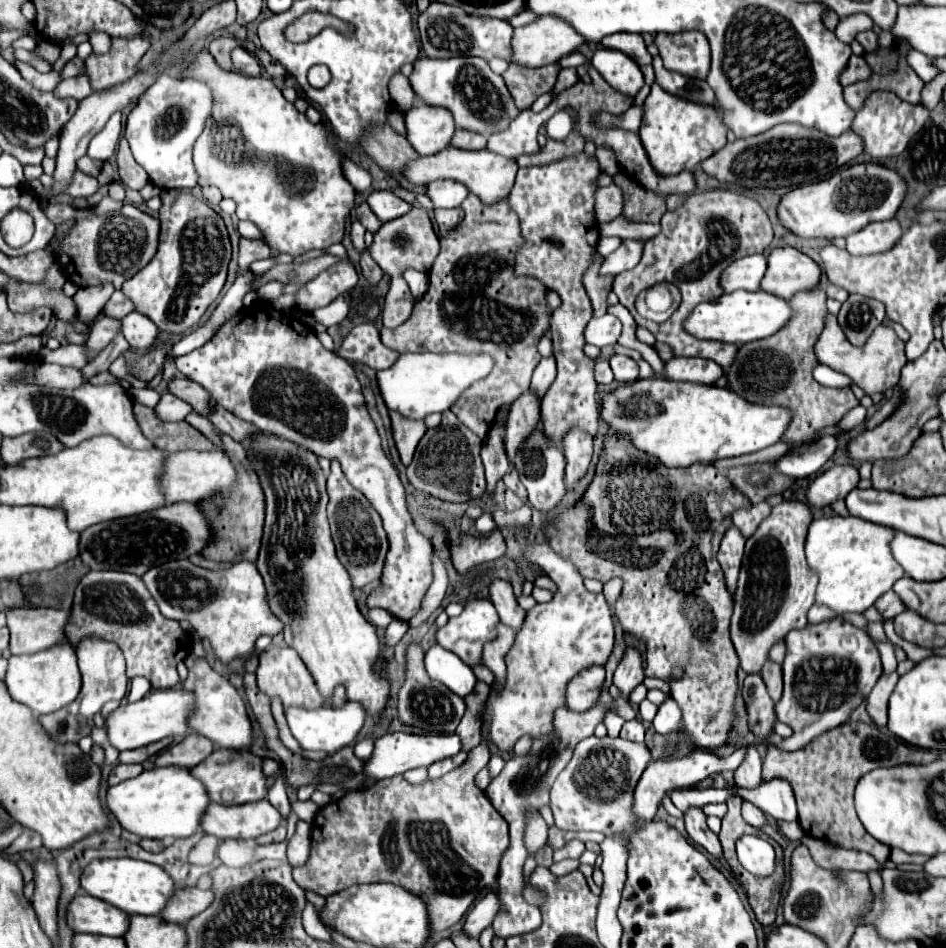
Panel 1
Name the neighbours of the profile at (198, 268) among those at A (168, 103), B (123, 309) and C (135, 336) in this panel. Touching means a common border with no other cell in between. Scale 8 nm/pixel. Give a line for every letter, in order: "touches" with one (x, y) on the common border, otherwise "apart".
A: touches (178, 189)
B: touches (128, 298)
C: touches (148, 317)

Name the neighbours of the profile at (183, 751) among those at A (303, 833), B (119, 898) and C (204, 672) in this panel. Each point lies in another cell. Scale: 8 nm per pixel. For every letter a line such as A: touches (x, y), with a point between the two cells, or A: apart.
A: apart
B: apart
C: touches (205, 736)

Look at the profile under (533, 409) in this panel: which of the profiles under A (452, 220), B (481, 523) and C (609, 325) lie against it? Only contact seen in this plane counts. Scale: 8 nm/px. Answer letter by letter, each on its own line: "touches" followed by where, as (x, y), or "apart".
A: apart
B: apart
C: apart

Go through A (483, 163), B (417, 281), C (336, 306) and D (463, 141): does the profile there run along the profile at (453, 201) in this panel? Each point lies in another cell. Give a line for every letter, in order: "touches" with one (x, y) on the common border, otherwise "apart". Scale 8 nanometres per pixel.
A: touches (453, 180)
B: apart
C: apart
D: apart

